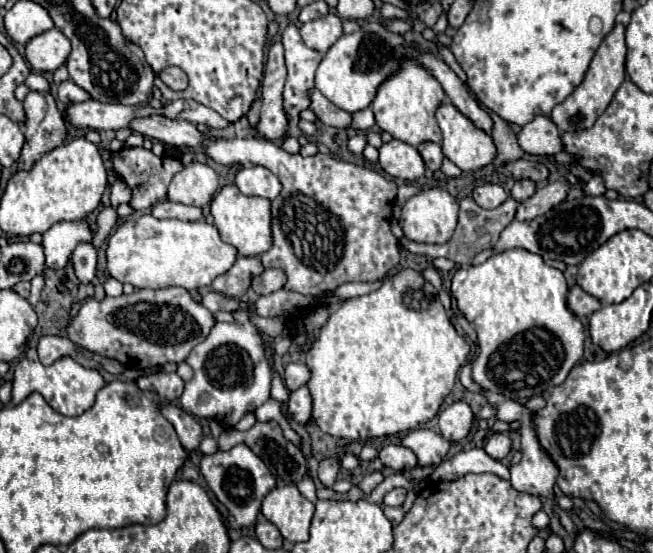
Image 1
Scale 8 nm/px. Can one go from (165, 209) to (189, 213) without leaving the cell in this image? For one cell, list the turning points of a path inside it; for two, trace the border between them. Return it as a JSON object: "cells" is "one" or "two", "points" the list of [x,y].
{"cells":"one","points":[[177,211]]}

